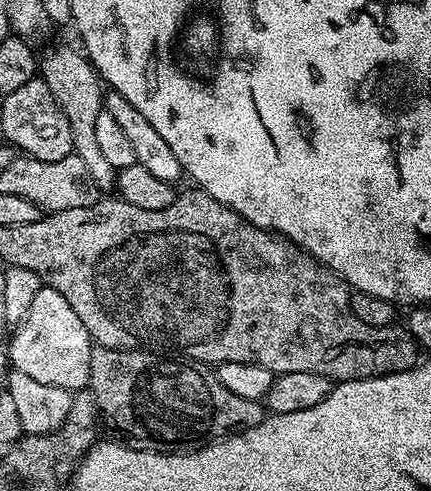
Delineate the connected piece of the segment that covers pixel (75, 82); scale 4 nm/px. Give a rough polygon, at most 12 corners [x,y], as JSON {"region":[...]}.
{"region":[[55,46],[41,77],[61,104],[73,153],[99,191],[115,190],[117,171],[93,129],[105,86],[71,46]]}

